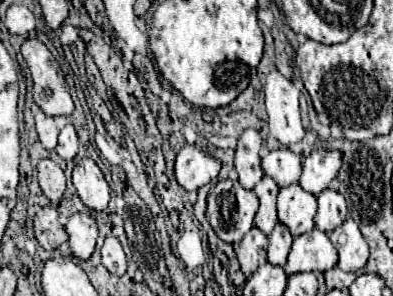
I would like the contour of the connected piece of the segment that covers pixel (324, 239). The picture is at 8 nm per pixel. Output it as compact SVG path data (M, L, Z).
M317 227L301 237L293 239L293 247L289 259L285 263L285 273L299 271L329 271L337 265L337 249L333 249L325 231Z

